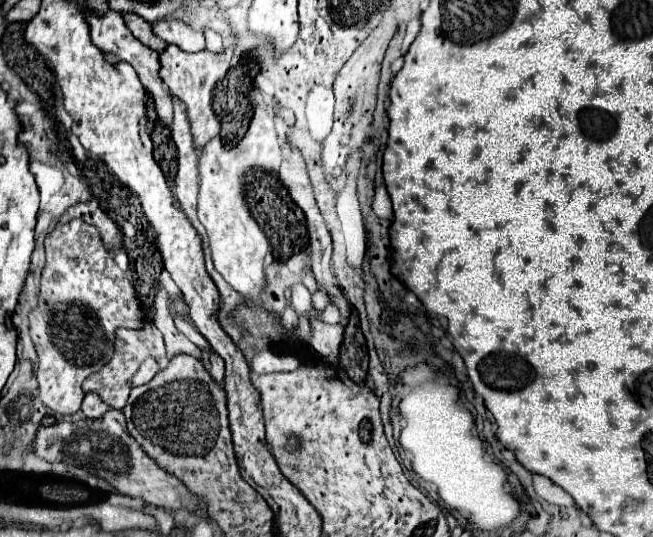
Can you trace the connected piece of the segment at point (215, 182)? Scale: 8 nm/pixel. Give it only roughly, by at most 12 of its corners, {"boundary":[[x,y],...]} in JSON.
{"boundary":[[267,109],[235,147],[199,155],[199,221],[223,279],[263,305],[269,241],[245,201],[249,171],[279,173]]}

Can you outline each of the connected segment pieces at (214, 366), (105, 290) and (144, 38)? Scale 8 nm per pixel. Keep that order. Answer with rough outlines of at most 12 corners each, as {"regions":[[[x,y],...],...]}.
{"regions":[[[203,351],[203,365],[223,385],[225,361]],[[99,231],[45,239],[29,315],[43,401],[81,409],[81,383],[145,311]],[[121,13],[127,29],[155,51],[163,41],[151,33],[151,23],[135,13]]]}

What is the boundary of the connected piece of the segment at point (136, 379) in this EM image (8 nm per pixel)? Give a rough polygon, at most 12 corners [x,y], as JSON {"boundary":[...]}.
{"boundary":[[148,358],[130,381],[131,387],[149,382],[161,368]]}

